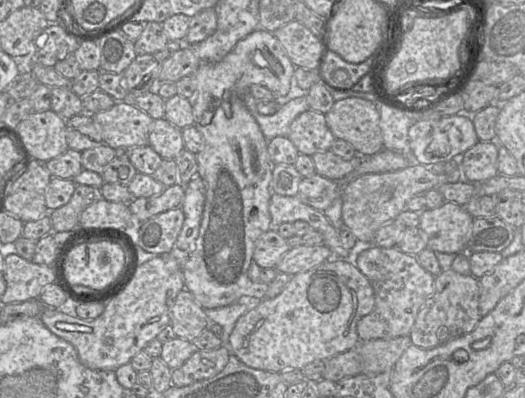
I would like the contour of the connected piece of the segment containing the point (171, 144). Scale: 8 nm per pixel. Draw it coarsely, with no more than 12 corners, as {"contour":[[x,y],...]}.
{"contour":[[154,120],[148,145],[164,160],[185,149],[182,129]]}

